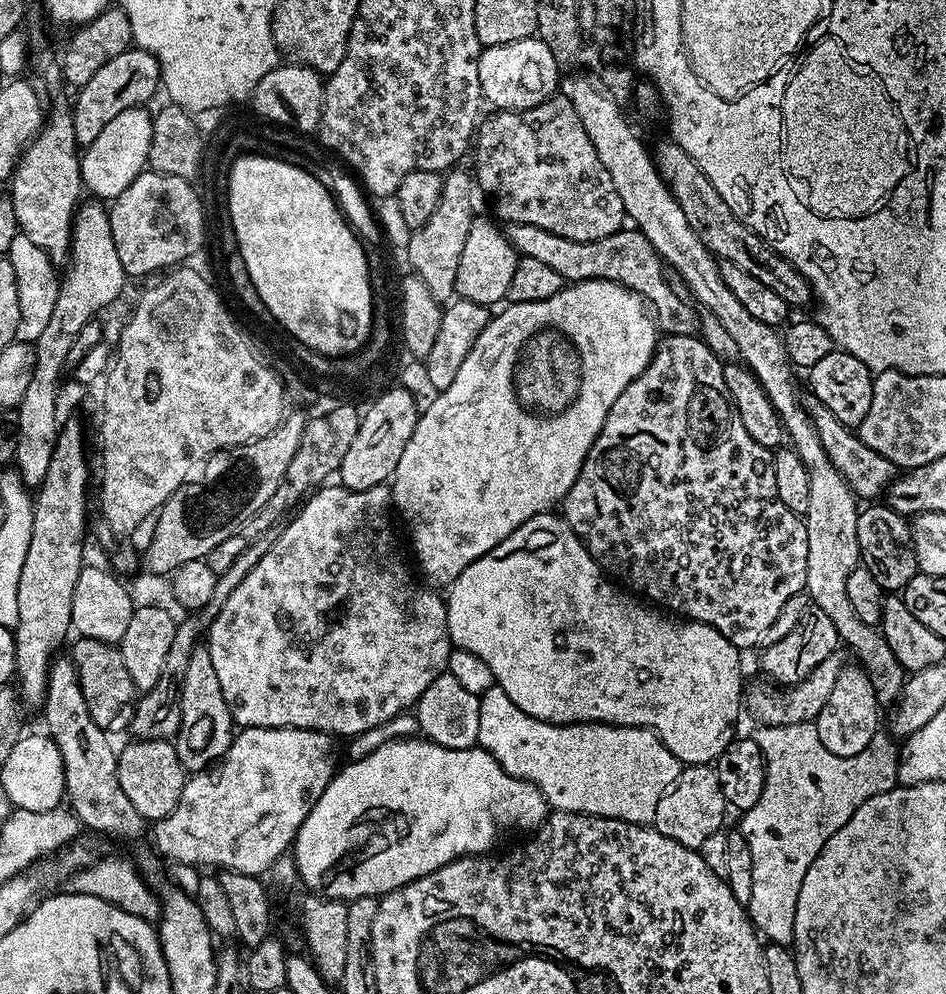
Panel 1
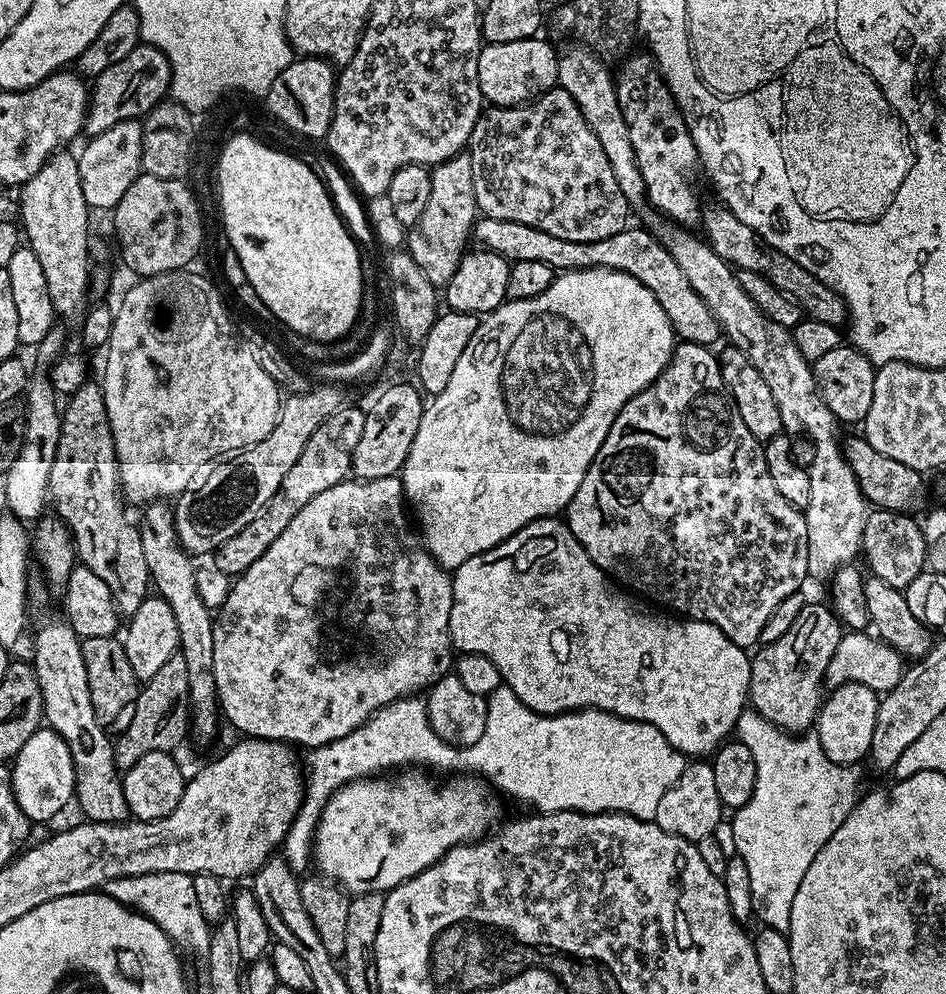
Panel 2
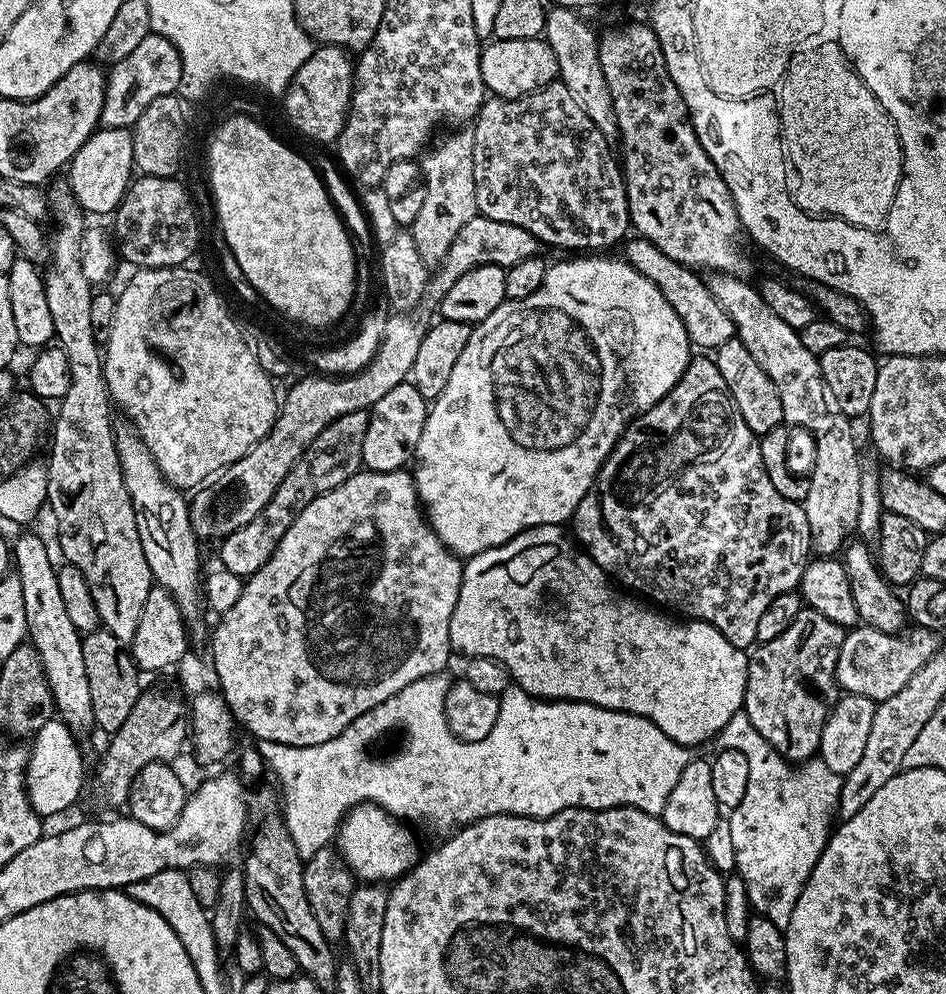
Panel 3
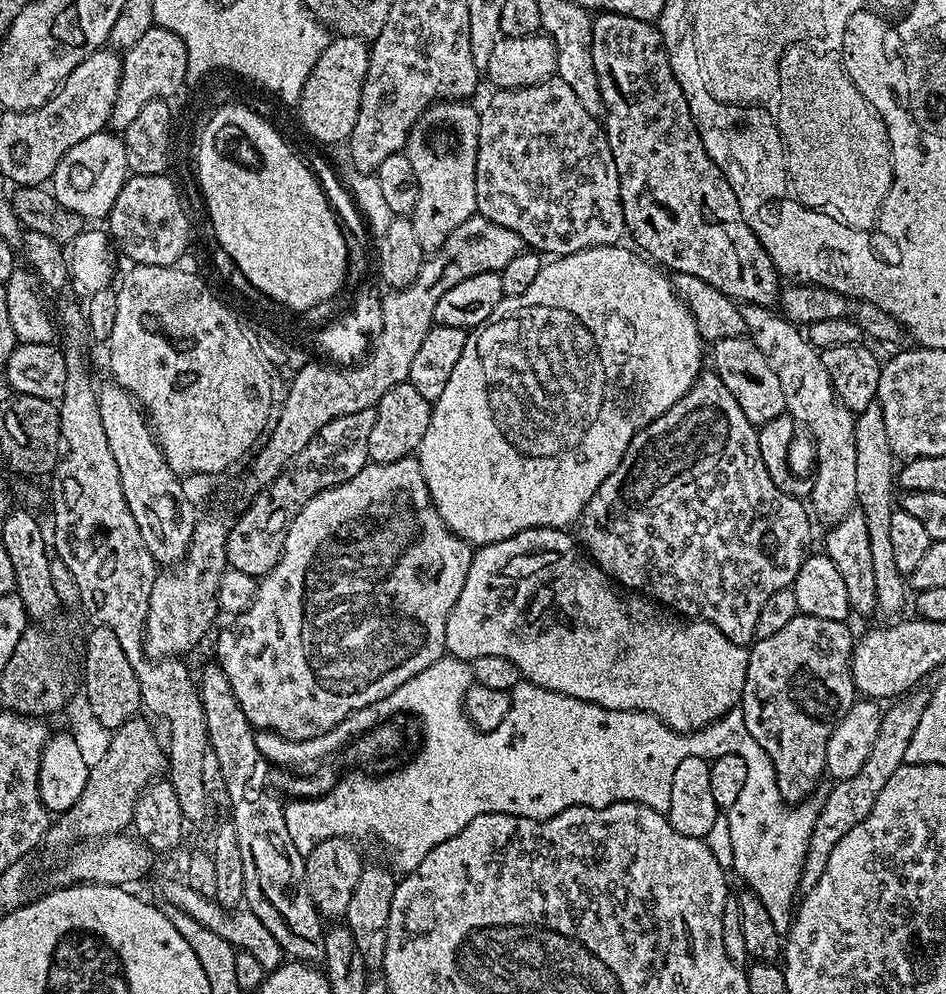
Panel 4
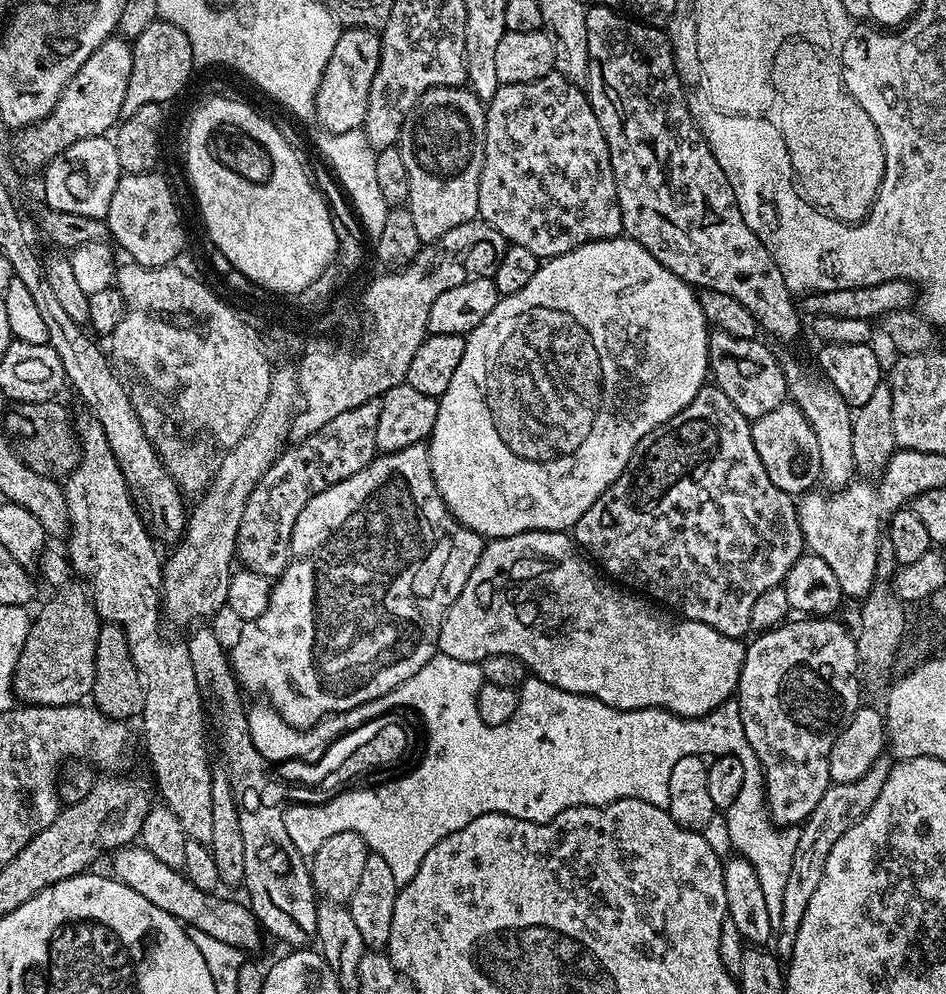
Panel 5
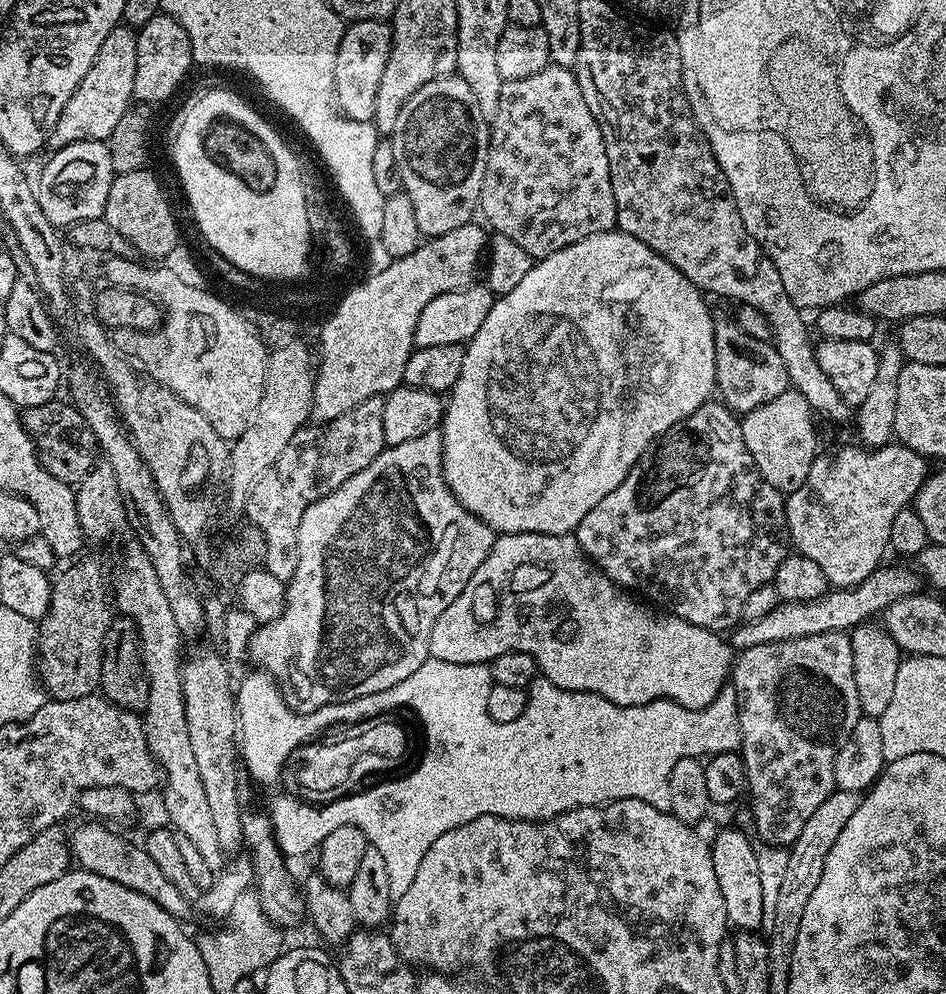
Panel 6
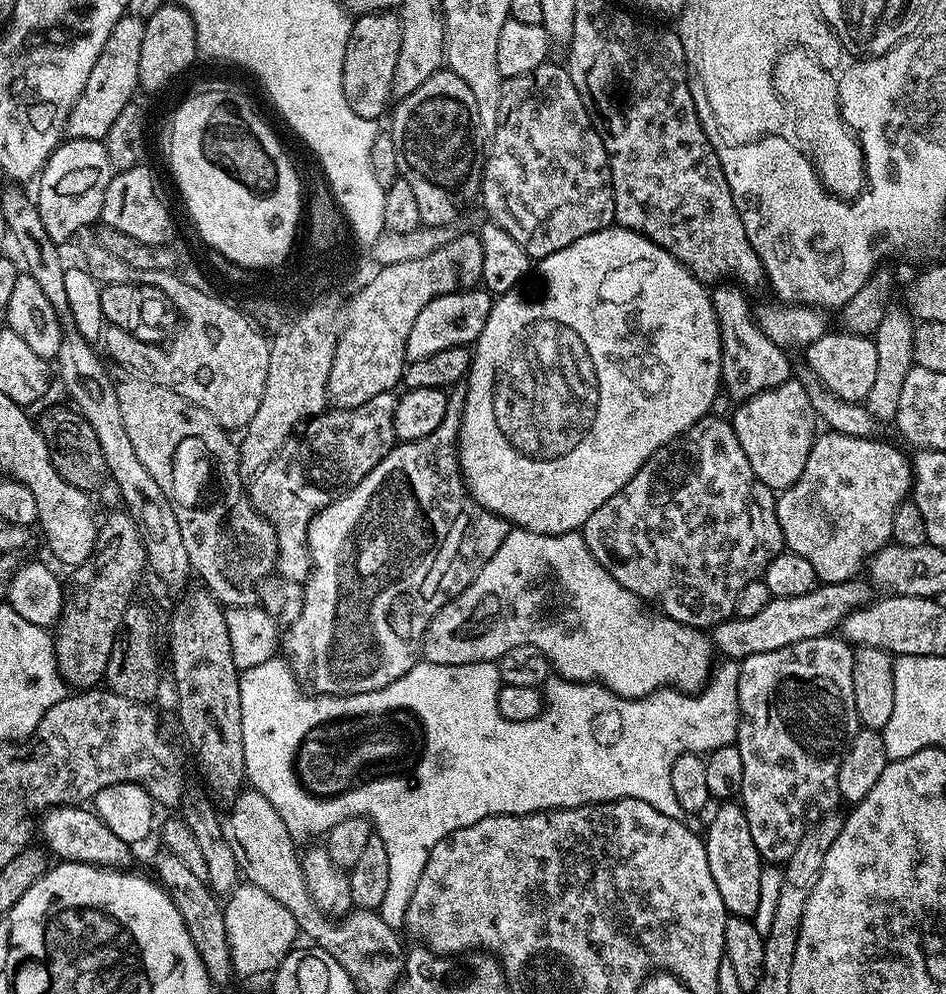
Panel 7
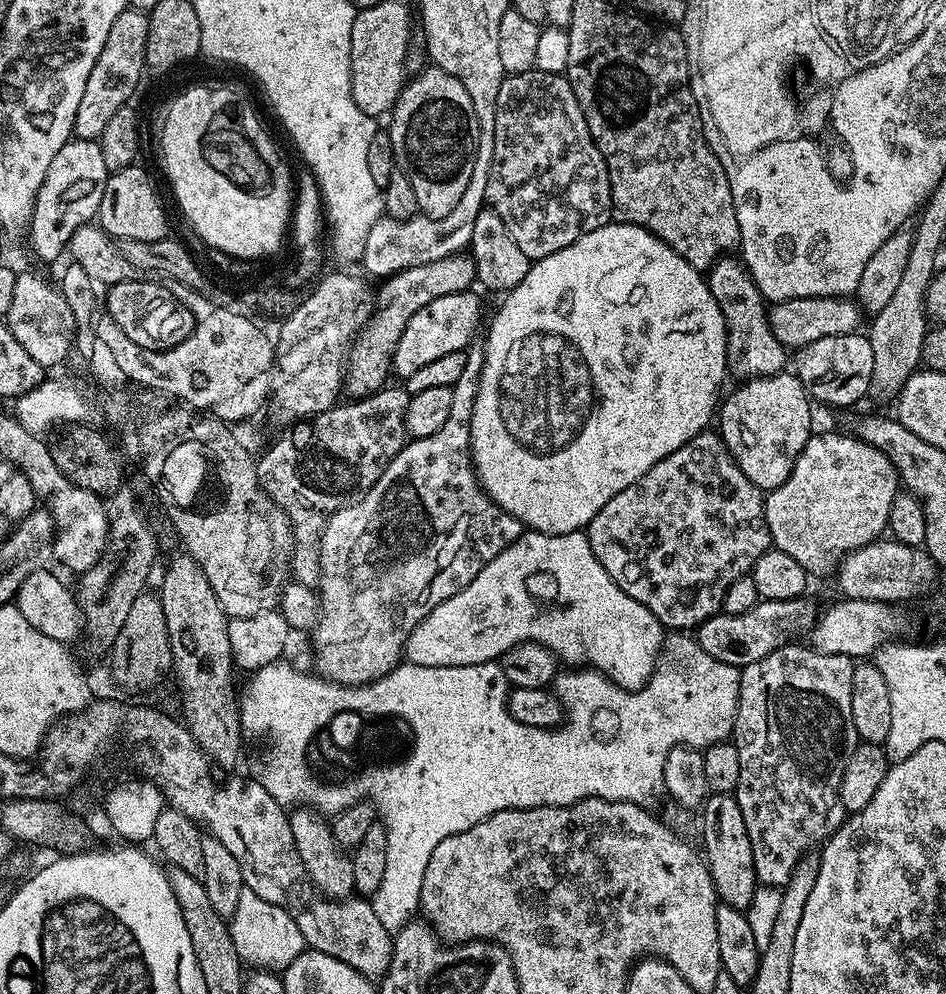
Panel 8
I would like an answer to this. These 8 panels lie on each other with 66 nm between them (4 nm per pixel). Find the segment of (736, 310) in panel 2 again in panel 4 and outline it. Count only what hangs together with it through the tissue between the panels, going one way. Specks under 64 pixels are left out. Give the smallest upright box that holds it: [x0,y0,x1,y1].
[742,304,857,522]

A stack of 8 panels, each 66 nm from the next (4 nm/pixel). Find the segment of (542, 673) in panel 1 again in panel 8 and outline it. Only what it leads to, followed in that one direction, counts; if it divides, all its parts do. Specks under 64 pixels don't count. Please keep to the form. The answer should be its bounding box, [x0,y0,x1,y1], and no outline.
[403,530,666,689]

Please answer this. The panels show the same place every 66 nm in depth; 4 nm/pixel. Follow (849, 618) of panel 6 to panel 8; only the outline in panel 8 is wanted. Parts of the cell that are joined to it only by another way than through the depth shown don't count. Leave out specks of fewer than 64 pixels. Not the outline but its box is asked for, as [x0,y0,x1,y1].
[696,596,818,668]

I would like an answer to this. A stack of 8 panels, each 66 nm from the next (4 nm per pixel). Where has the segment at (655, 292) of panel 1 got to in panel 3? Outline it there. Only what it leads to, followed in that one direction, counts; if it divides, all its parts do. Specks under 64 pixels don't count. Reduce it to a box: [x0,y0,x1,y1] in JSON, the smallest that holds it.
[424,214,736,350]

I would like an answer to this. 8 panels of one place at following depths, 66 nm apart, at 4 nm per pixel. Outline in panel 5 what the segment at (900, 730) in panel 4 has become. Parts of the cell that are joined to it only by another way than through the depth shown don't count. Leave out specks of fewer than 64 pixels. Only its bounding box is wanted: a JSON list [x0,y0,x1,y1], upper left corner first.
[774,755,893,958]

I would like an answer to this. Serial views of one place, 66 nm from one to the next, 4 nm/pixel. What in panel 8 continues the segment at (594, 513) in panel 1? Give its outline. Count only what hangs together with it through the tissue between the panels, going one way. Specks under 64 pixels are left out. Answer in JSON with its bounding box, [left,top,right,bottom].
[586,430,773,630]

